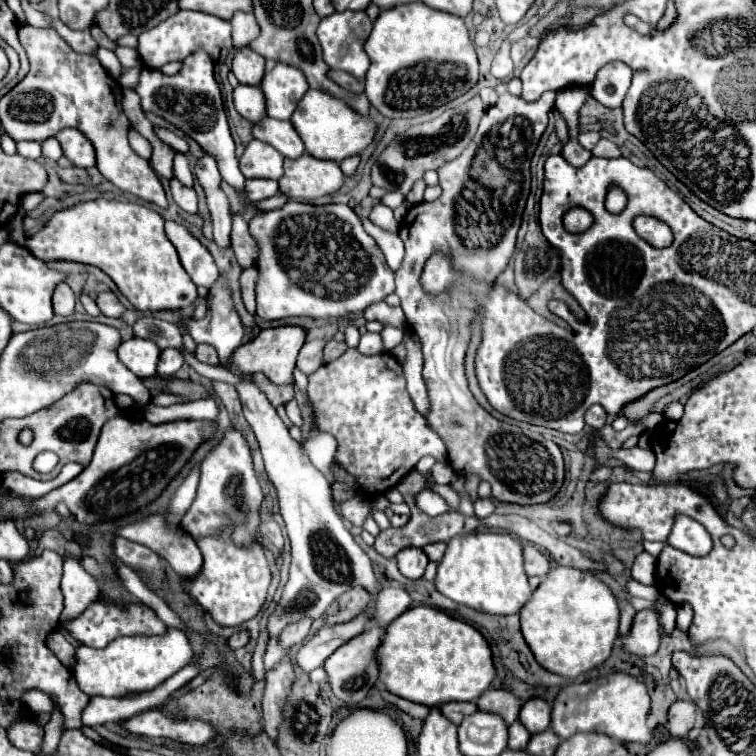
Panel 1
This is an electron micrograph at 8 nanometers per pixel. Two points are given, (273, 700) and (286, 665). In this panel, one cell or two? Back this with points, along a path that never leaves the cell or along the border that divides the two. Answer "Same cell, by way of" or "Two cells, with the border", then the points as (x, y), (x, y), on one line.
Same cell, by way of (276, 683)

